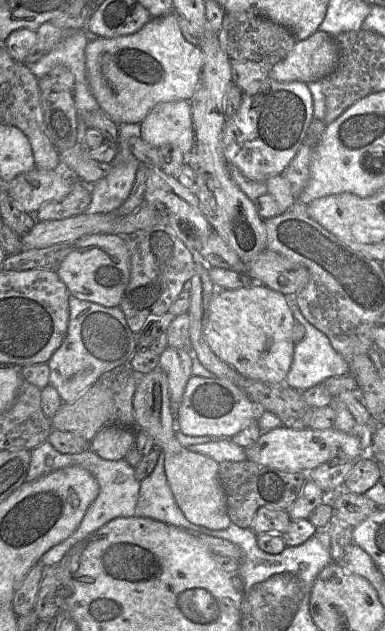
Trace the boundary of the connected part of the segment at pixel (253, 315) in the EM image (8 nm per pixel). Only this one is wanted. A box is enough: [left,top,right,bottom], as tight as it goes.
[205,283,295,383]

